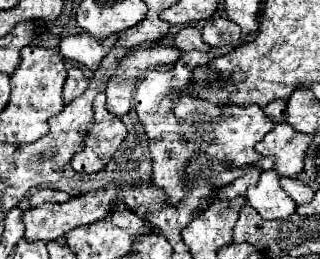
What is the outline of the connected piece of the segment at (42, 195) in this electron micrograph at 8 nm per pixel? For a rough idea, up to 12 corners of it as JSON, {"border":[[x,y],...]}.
{"border":[[37,190],[29,196],[29,206],[61,202],[63,192]]}

